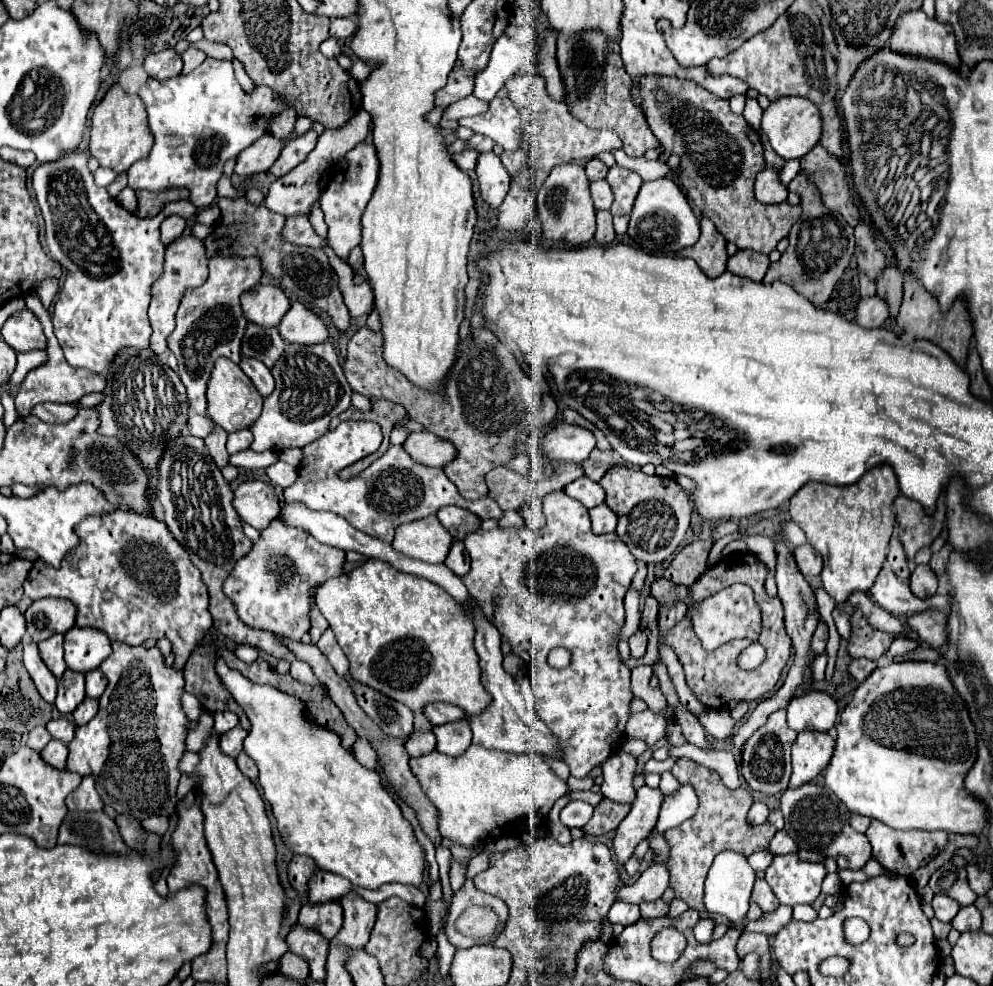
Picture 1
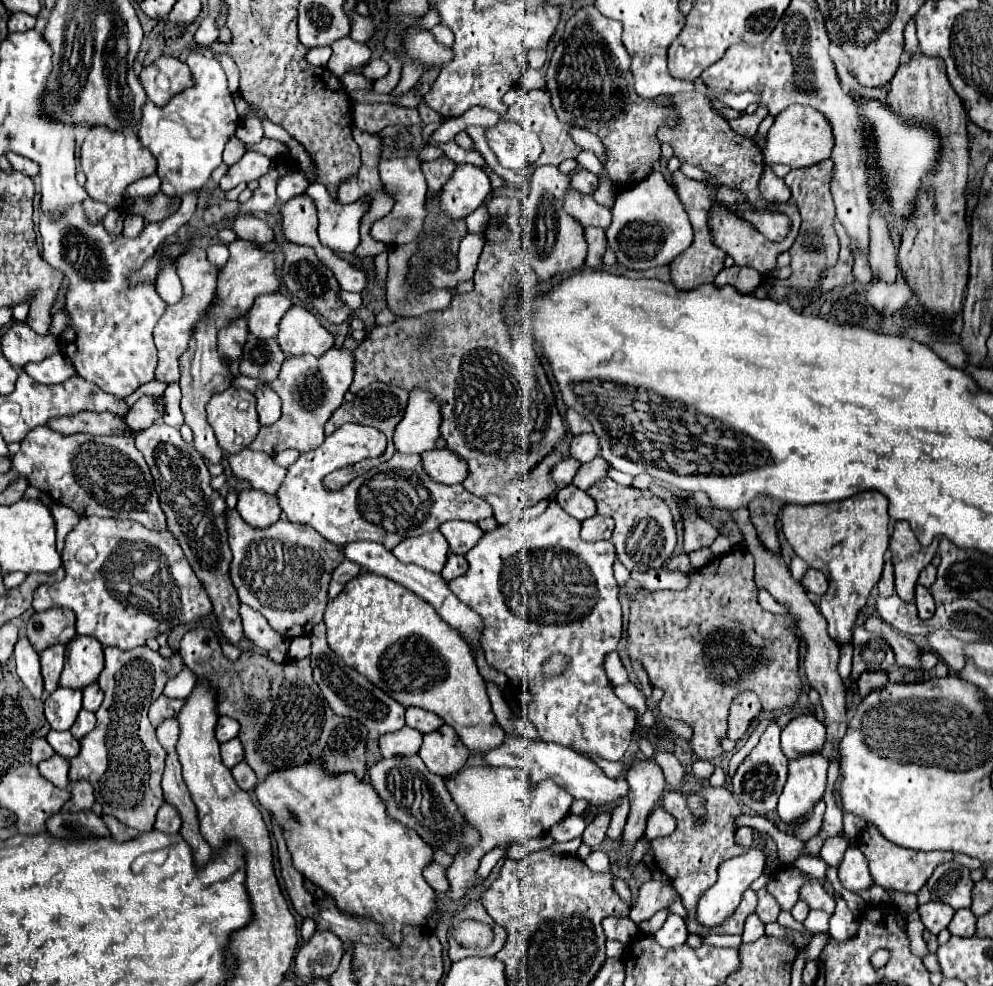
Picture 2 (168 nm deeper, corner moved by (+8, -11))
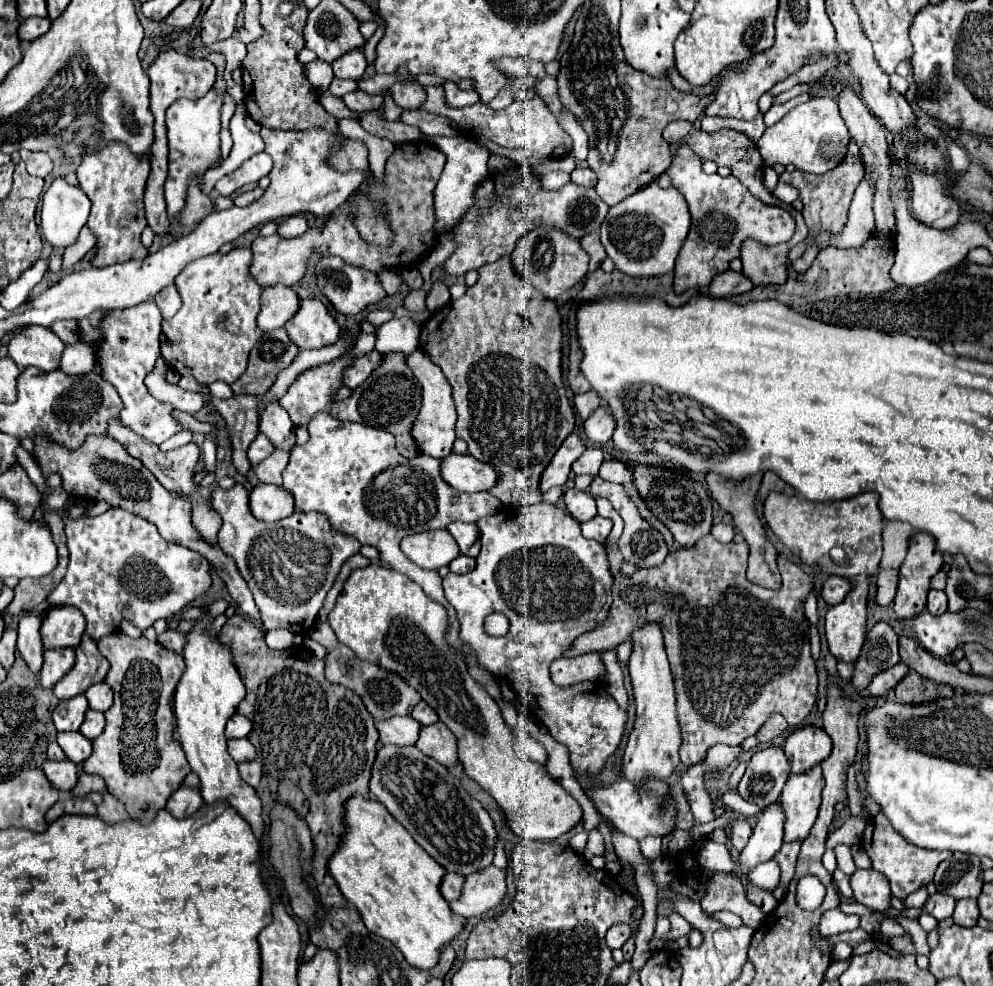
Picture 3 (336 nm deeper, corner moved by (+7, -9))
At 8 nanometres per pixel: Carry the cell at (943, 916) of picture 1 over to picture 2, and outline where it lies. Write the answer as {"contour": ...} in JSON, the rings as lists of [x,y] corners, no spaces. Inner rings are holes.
{"contour":[[[930,901],[926,905],[920,905],[918,913],[920,913],[920,919],[922,919],[924,927],[928,931],[932,931],[934,935],[938,935],[942,929],[946,929],[948,923],[954,917],[954,909],[946,907],[946,903],[934,903],[934,901]]]}

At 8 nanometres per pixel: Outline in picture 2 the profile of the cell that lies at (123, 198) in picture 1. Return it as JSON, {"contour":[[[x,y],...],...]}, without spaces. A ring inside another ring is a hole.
{"contour":[[[126,215],[126,219],[124,219],[124,235],[138,235],[138,231],[142,231],[142,227],[144,227],[144,221],[142,221],[142,217],[138,217],[138,215]]]}

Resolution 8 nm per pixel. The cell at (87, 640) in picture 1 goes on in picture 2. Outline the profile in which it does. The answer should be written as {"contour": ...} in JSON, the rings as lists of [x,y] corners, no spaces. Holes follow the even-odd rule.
{"contour":[[[76,635],[66,645],[66,663],[60,677],[62,687],[84,689],[94,683],[104,667],[102,645],[94,637]]]}

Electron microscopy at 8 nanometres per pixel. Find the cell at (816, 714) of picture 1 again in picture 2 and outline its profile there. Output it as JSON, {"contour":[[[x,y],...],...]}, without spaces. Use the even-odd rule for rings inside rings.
{"contour":[[[810,713],[794,717],[782,729],[782,751],[788,759],[806,753],[818,753],[822,751],[824,741],[826,741],[826,727]]]}

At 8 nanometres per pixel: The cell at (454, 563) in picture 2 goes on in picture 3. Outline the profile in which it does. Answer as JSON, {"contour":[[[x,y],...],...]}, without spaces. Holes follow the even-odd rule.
{"contour":[[[459,555],[455,561],[451,561],[449,569],[453,573],[457,573],[457,575],[465,575],[465,573],[469,573],[469,571],[475,569],[475,559],[467,557],[467,555]]]}

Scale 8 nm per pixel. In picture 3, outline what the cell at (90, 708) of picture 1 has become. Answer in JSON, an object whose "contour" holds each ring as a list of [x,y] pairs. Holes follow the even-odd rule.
{"contour":[[[89,709],[87,715],[85,715],[85,721],[83,721],[83,725],[81,725],[81,733],[83,733],[87,739],[93,741],[95,737],[99,737],[99,735],[103,733],[103,729],[105,729],[105,715],[99,713],[99,711]]]}

